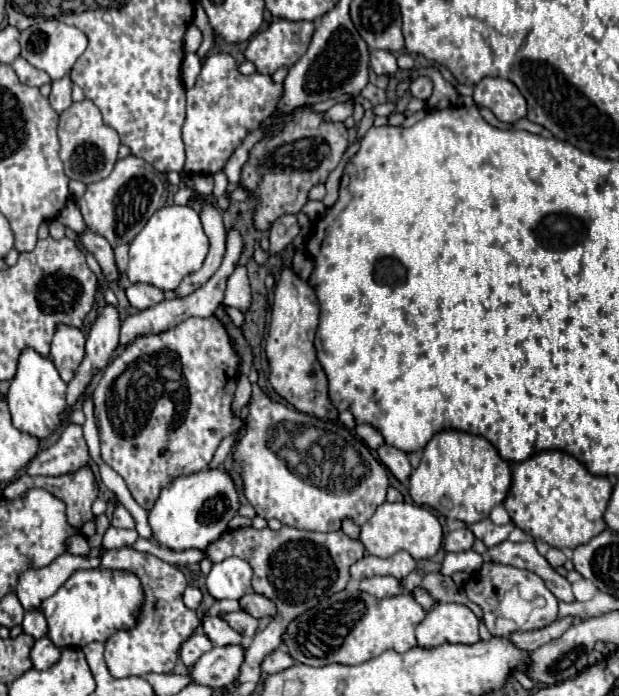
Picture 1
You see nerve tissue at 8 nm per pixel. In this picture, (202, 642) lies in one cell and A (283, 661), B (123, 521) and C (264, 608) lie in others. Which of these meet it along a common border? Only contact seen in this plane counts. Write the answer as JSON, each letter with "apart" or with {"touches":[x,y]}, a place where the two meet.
{"A":"apart","B":"apart","C":"apart"}

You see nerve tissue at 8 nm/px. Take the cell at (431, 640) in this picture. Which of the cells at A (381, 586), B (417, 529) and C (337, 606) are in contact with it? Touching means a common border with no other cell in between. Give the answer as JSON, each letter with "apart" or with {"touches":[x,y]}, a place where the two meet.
{"A":"apart","B":"apart","C":{"touches":[416,627]}}

